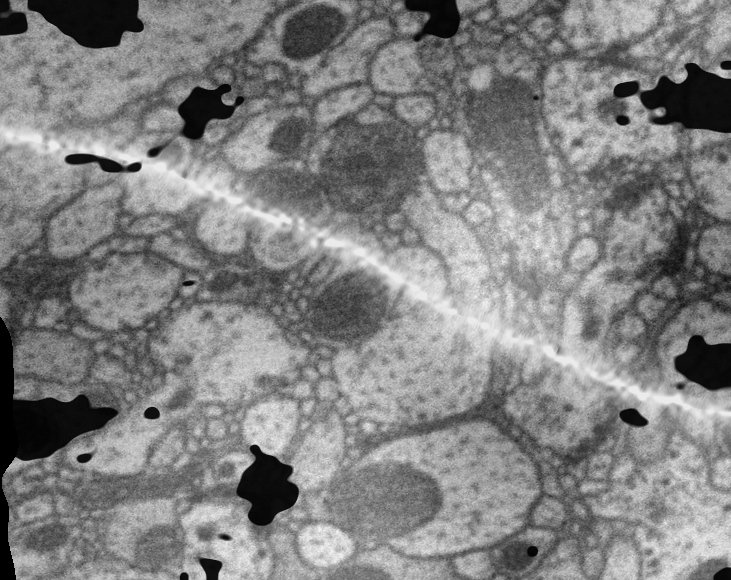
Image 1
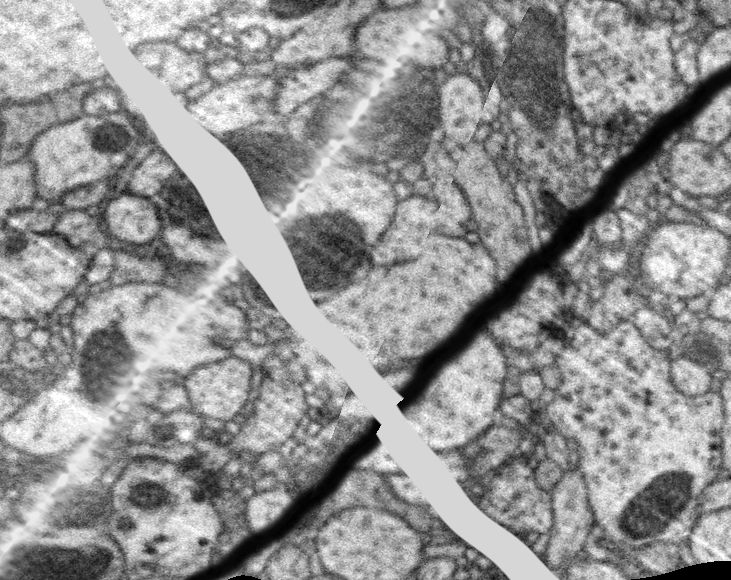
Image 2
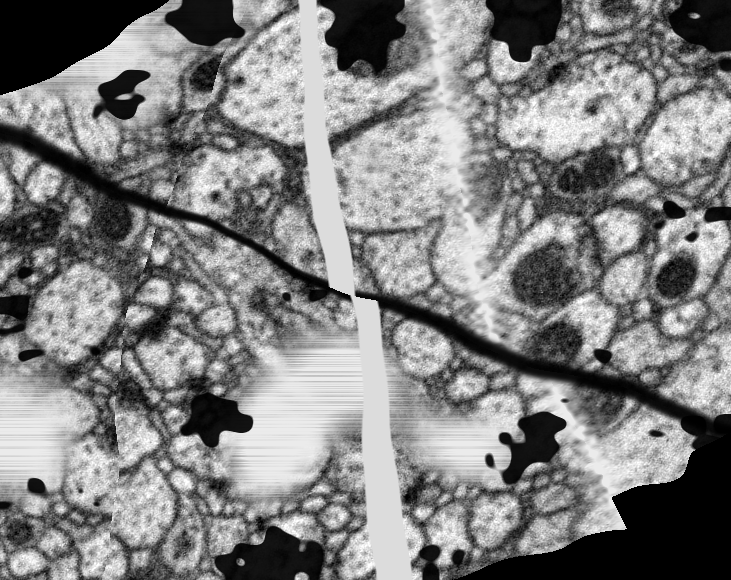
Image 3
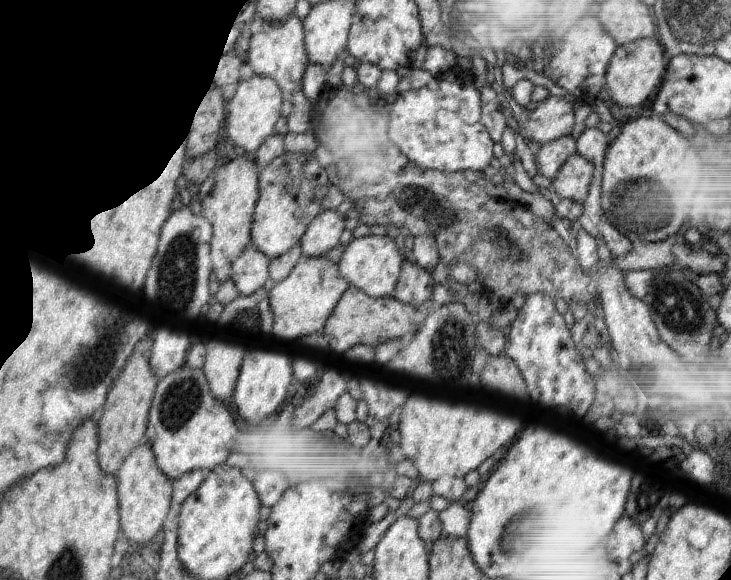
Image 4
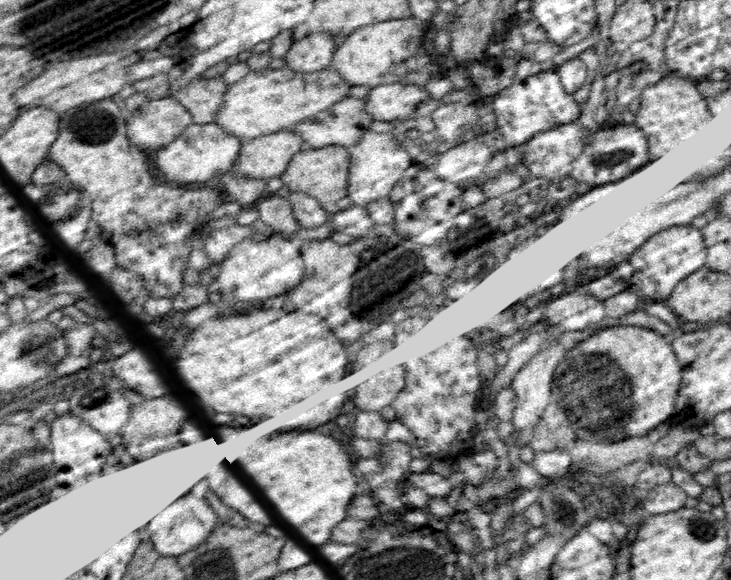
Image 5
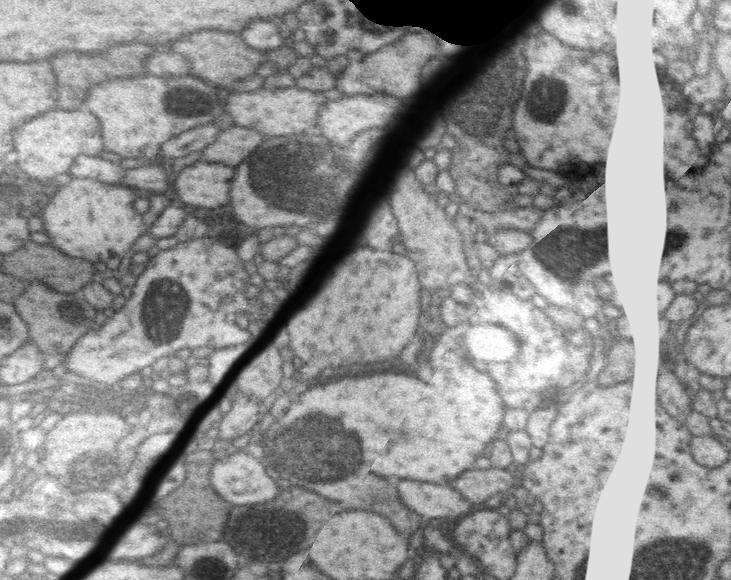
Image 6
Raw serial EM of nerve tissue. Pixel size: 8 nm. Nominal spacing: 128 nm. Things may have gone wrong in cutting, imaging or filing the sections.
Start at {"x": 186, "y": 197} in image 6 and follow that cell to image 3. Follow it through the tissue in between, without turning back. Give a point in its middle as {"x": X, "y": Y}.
{"x": 616, "y": 231}

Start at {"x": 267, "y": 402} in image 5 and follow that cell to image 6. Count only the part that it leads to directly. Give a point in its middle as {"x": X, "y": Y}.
{"x": 367, "y": 306}

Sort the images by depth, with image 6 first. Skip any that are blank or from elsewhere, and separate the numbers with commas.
6, 2, 1, 3, 4, 5

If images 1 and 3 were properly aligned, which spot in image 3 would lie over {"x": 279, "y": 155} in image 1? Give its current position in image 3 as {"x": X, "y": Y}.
{"x": 567, "y": 320}

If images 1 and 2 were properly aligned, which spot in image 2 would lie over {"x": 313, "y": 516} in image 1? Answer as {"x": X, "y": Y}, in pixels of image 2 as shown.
{"x": 255, "y": 488}

